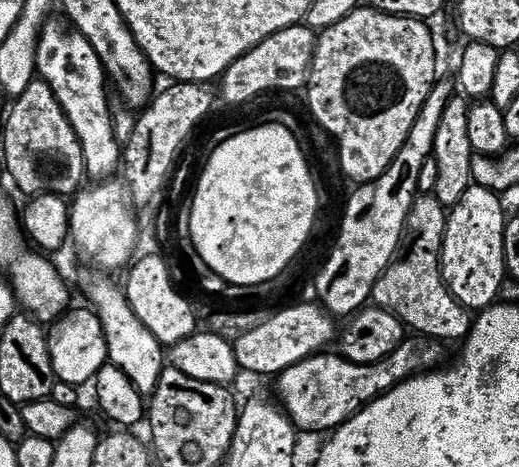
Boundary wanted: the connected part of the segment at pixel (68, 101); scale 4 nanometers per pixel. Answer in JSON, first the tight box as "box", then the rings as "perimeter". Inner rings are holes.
{"box":[35,19,121,182],"perimeter":[[[47,19],[39,31],[35,71],[42,83],[51,87],[56,105],[62,108],[66,123],[75,131],[75,139],[83,151],[86,175],[92,181],[102,182],[114,177],[121,164],[121,144],[112,128],[112,113],[109,110],[107,112],[103,63],[93,46],[79,31],[68,26],[62,19],[59,20]]]}

